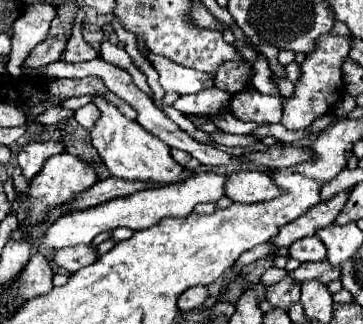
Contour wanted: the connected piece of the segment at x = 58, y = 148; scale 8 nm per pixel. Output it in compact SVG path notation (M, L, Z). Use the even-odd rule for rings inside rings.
M29 142L17 152L17 162L23 168L23 176L31 180L45 164L47 158L61 154L63 144L61 142Z

